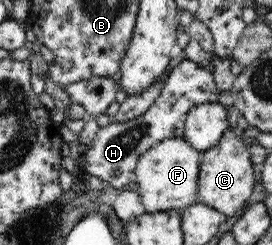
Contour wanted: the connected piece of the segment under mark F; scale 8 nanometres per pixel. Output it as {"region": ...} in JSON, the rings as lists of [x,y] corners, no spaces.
{"region":[[[184,137],[155,142],[144,152],[135,166],[137,192],[146,212],[178,210],[198,202],[198,178],[202,152],[193,148]]]}

